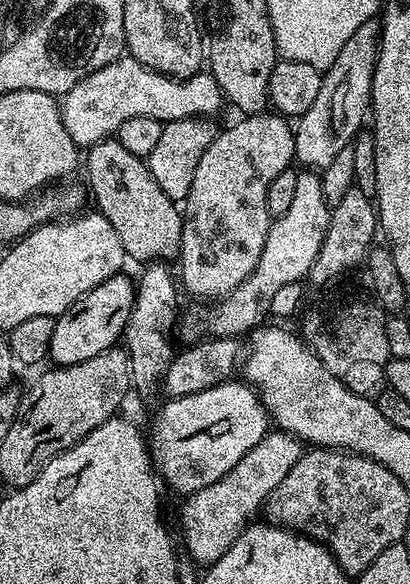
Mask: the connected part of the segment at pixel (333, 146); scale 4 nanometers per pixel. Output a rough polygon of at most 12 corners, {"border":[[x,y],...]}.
{"border":[[362,22],[294,128],[294,160],[323,170],[370,116],[380,53]]}

